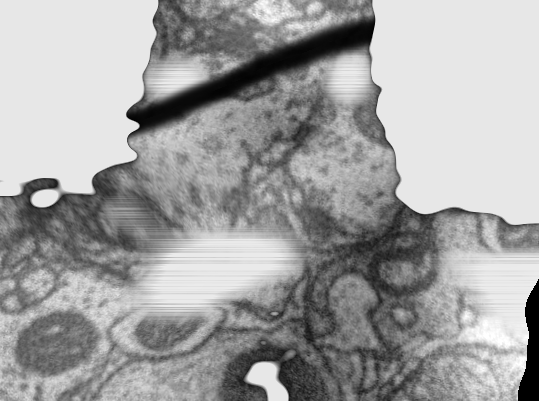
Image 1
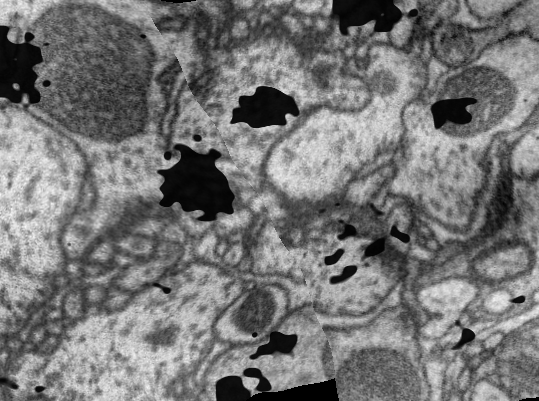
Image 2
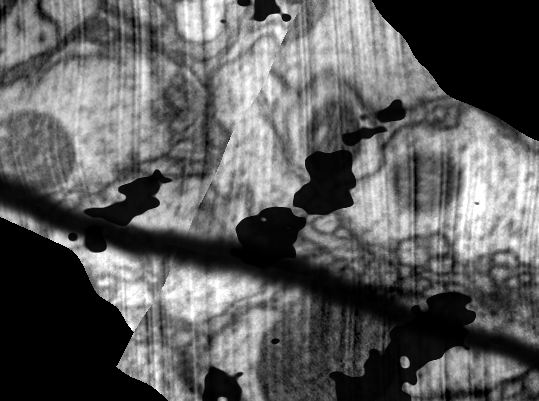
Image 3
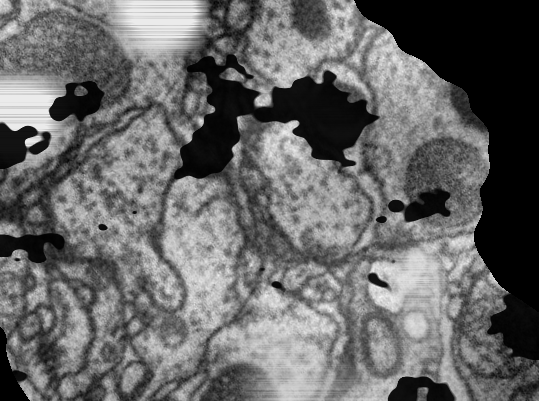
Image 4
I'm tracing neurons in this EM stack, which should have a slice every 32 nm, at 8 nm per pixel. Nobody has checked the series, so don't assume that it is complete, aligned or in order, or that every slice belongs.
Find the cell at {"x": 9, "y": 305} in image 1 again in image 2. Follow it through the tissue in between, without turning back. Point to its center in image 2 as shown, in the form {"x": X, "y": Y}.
{"x": 117, "y": 300}

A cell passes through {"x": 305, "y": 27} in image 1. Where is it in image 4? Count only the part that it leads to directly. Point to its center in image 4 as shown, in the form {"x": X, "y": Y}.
{"x": 65, "y": 345}

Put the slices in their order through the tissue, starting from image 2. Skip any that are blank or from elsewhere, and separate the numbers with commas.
2, 4, 3, 1

